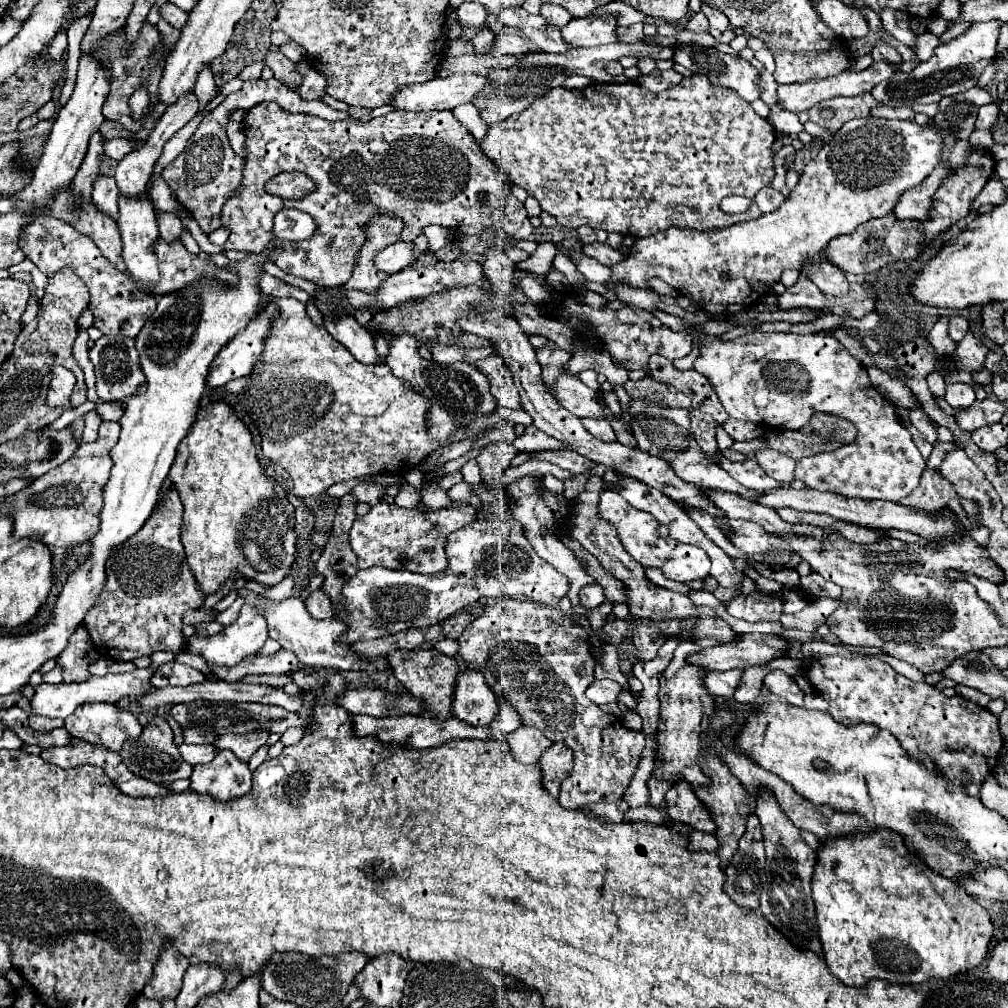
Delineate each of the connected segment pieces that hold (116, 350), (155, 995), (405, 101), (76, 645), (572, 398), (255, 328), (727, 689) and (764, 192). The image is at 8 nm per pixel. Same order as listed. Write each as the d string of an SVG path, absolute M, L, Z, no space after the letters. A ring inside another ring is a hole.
M108 335L100 337L90 349L90 359L96 371L96 393L102 401L134 397L138 389L146 383L138 361L138 351L134 347L134 339L130 337L108 337Z
M166 939L160 959L154 967L152 979L148 981L148 985L144 985L142 995L148 999L156 999L156 1001L160 1001L162 997L176 999L176 995L180 993L182 977L184 977L188 965L190 965L188 959L184 959L184 955L180 955L172 947L172 939Z
M454 73L450 77L434 77L428 83L414 83L402 87L392 95L392 107L404 111L432 111L432 109L454 109L460 103L468 103L488 81L480 75L462 77Z
M84 623L76 627L72 637L68 639L68 647L56 657L56 663L62 665L64 669L64 681L66 683L82 683L86 681L88 675L88 651L92 651L92 639L88 635L88 629Z
M560 375L548 389L554 399L560 401L560 405L572 415L604 419L596 391L584 385L576 375Z
M274 307L256 317L240 335L236 335L210 363L210 373L206 379L208 387L222 387L232 379L246 377L252 371L252 365L258 361L264 337L268 335L270 319L274 315Z
M708 671L704 681L712 695L732 697L734 689L738 687L738 679L740 679L740 671Z
M766 185L766 187L762 187L758 191L758 195L756 195L754 201L756 201L756 205L760 207L762 213L770 213L770 211L774 211L774 209L780 207L780 203L784 201L784 195L780 191L776 191L772 185Z

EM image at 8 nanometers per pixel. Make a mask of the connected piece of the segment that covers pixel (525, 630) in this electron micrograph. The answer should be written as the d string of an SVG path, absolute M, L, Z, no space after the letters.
M500 597L498 603L484 607L484 613L476 617L458 637L458 655L466 669L484 675L488 687L492 687L498 701L502 697L520 715L524 727L540 729L552 743L564 743L574 753L574 769L560 785L558 803L566 809L580 809L586 803L612 799L622 799L630 779L640 761L644 749L644 735L640 731L630 731L616 717L608 717L598 709L596 703L586 699L584 691L594 681L596 659L590 653L588 631L578 625L576 619L566 615L560 607L540 607L530 599Z

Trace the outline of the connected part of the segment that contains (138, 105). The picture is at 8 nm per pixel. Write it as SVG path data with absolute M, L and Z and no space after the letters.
M140 85L140 87L132 93L132 97L128 99L128 105L130 105L130 111L132 111L132 119L142 119L146 107L150 105L148 87L146 87L146 85Z

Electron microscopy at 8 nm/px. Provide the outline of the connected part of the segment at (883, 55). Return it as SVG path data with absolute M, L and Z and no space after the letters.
M876 41L876 45L872 47L872 57L874 61L890 61L890 63L898 63L898 67L902 65L900 53L886 41Z

